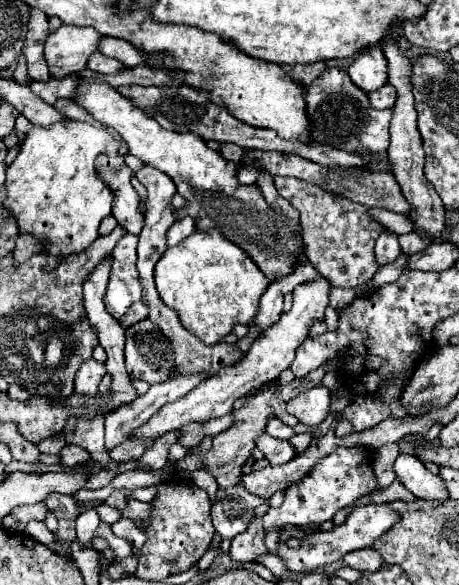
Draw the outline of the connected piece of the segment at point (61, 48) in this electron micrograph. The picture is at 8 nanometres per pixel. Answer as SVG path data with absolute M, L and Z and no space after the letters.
M63 24L51 32L45 44L49 72L63 78L67 72L85 70L89 56L99 48L99 38L101 34L97 34L95 28L79 28L73 24Z

